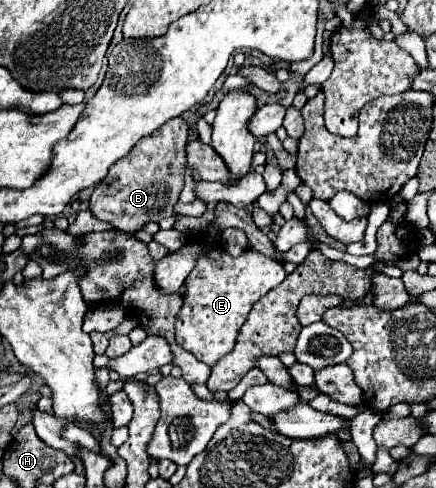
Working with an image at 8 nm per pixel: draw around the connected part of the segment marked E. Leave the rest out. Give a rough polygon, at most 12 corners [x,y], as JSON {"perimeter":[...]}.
{"perimeter":[[197,235],[177,343],[213,367],[285,277],[253,249]]}

